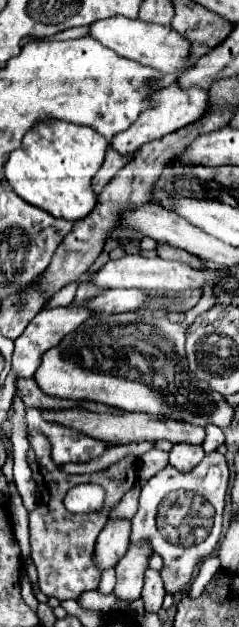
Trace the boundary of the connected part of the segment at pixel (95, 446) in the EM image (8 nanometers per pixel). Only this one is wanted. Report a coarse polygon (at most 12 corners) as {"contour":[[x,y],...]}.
{"contour":[[26,408],[26,434],[42,432],[52,460],[90,462],[110,444]]}

